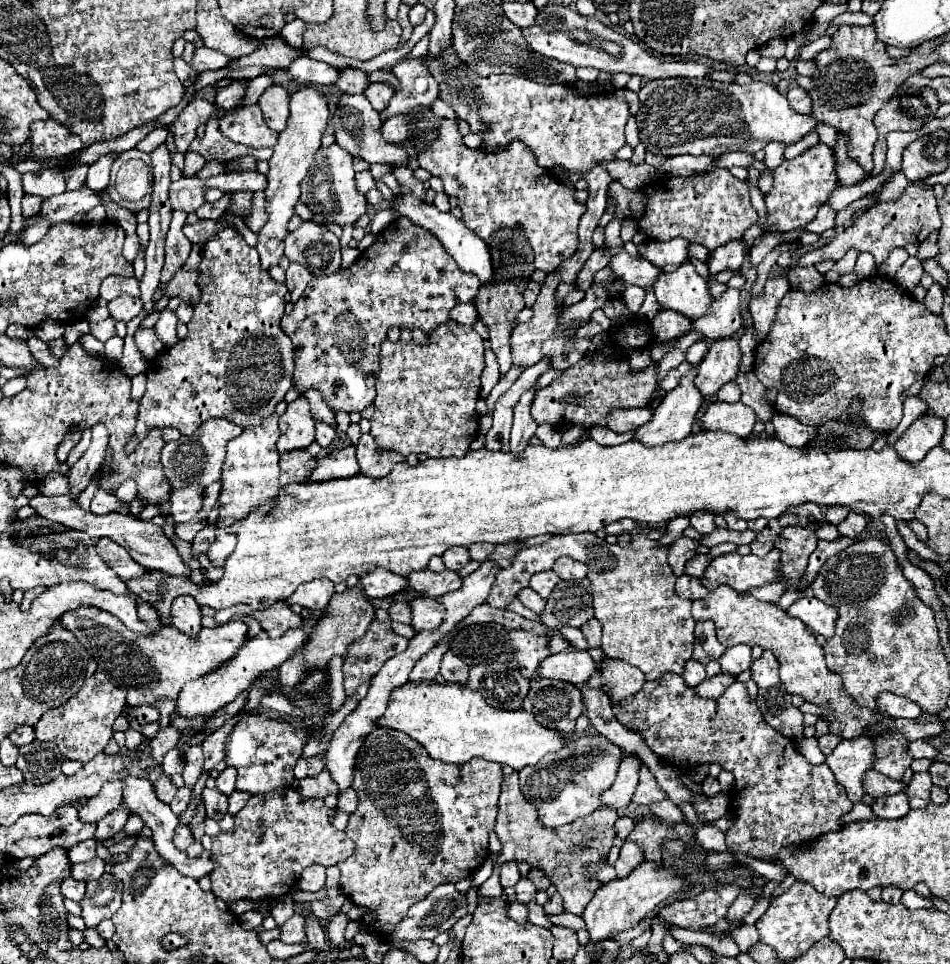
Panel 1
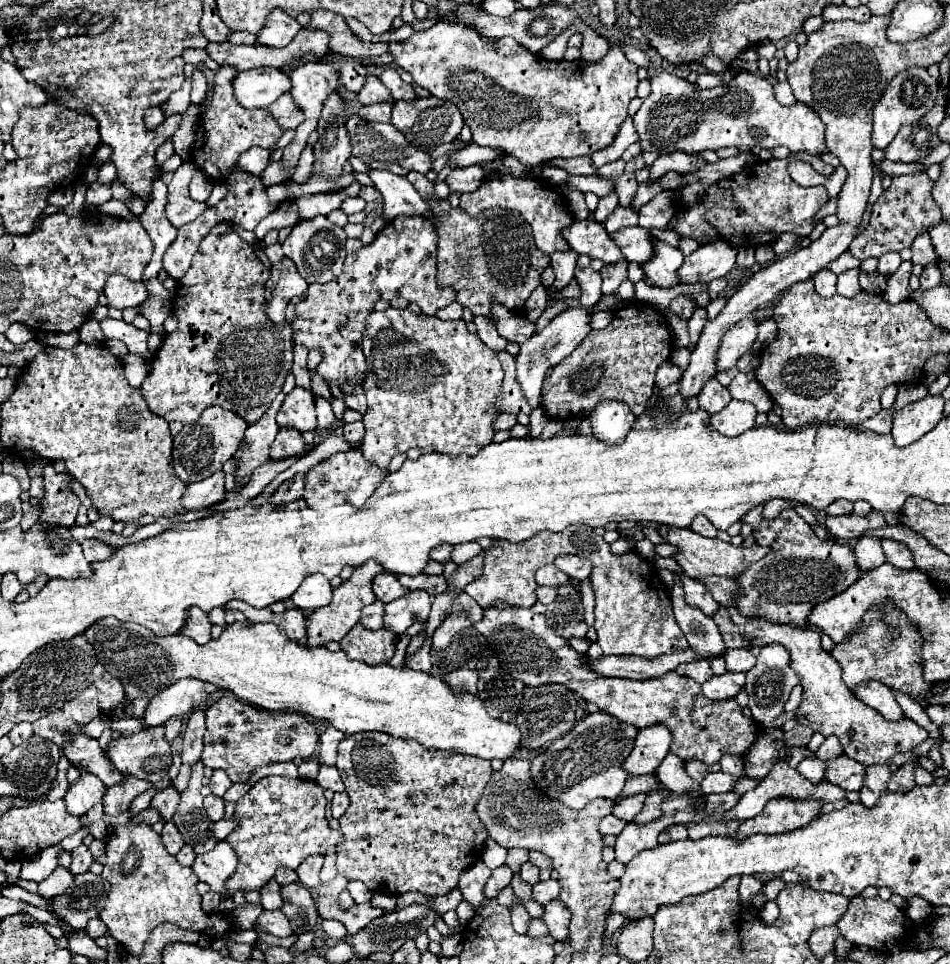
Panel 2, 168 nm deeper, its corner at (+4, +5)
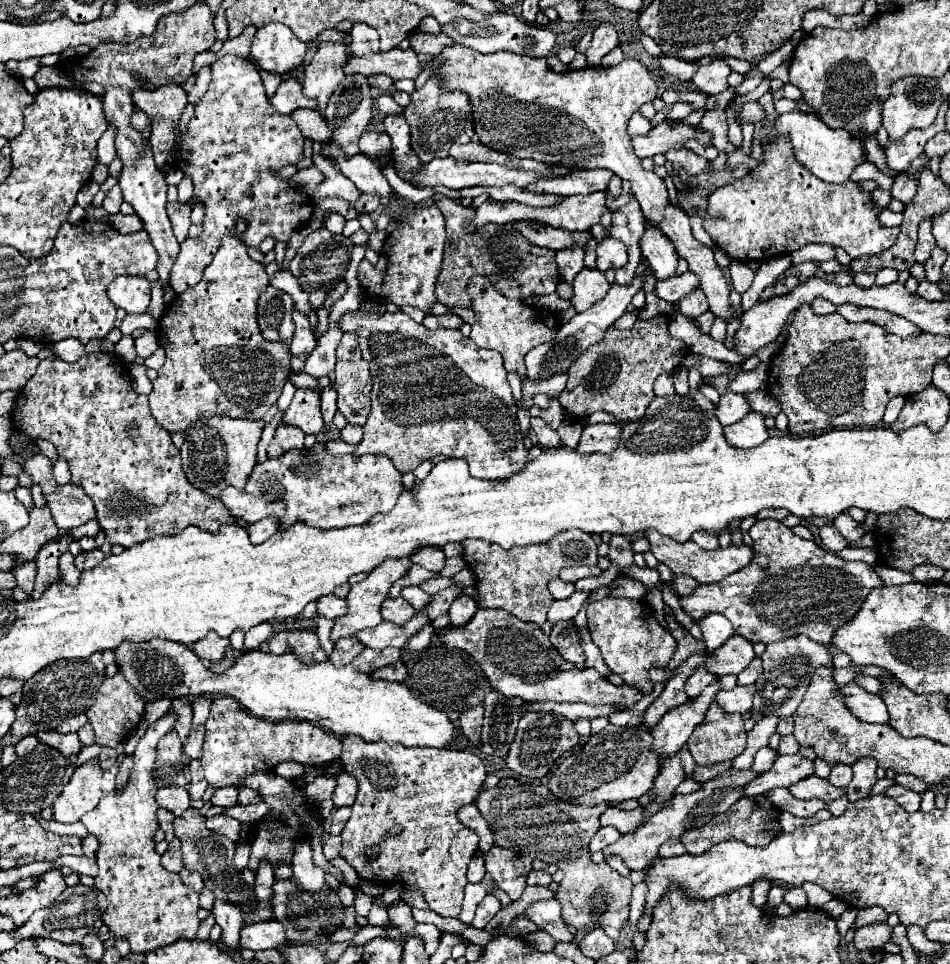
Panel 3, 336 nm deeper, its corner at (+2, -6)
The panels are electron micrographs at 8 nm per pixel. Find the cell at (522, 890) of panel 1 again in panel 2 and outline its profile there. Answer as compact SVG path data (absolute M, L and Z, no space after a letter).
M530 861L524 863L524 865L520 867L520 871L518 871L518 877L520 877L522 881L530 883L530 885L534 885L534 883L538 881L538 875L540 875L540 871L538 871Z

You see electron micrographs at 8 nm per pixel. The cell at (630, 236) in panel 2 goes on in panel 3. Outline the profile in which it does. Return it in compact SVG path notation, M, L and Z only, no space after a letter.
M606 238L598 244L598 248L596 248L596 268L600 272L624 268L626 264L628 264L628 254L626 254L626 248L620 240Z

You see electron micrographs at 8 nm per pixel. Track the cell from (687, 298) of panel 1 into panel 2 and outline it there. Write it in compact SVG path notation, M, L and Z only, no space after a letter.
M658 241L654 247L654 259L648 261L646 265L642 265L644 275L662 289L670 289L674 285L678 285L678 269L684 261L684 255L680 249Z

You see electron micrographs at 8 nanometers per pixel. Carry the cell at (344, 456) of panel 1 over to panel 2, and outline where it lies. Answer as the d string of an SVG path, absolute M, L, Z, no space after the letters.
M296 473L292 479L288 479L288 481L284 481L278 489L276 489L276 493L274 493L274 497L272 497L272 503L288 503L288 501L294 501L294 499L300 499L302 497L302 493L304 493L304 481L306 479L306 473Z

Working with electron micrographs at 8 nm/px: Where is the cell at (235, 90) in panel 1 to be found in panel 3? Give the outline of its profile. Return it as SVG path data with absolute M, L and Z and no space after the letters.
M294 78L282 80L276 96L270 102L280 114L292 114L298 108L316 108L316 100L308 100L302 94L302 84Z

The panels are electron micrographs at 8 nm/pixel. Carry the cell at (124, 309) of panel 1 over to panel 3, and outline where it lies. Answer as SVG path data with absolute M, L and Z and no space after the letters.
M118 276L108 284L108 298L128 314L142 314L150 306L150 284L144 276Z

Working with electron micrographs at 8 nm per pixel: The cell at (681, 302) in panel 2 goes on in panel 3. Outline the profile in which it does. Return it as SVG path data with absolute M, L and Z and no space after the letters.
M698 288L696 292L692 292L690 296L684 296L684 300L680 300L680 312L688 318L696 318L700 314L704 314L708 310L708 302L706 302L706 296L704 292Z

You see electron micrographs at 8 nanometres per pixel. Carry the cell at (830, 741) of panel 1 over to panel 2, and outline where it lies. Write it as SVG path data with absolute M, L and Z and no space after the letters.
M830 735L830 737L826 737L826 739L824 739L824 743L818 747L818 751L816 751L816 757L818 757L818 759L824 759L824 761L828 761L828 759L834 759L834 757L838 757L840 753L842 753L842 745L840 745L838 737Z

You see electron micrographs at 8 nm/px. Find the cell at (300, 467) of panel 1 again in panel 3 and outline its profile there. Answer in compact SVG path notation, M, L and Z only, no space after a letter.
M280 422L274 434L274 440L268 444L268 456L276 458L288 452L290 448L304 448L304 432L300 432L300 428L296 426Z

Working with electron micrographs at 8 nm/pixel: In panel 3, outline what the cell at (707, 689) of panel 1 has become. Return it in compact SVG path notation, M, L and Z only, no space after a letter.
M736 686L732 690L720 690L716 696L716 704L724 710L724 712L750 712L752 710L752 686Z

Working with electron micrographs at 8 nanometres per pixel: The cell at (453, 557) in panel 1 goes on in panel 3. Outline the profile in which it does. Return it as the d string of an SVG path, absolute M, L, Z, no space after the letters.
M422 548L420 552L416 552L416 556L410 558L414 564L420 564L424 566L426 570L432 570L432 572L440 572L444 568L444 562L446 562L446 556L440 548Z

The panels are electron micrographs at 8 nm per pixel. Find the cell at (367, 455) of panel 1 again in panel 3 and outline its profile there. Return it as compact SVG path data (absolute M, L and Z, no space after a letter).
M346 424L342 428L342 440L348 442L348 444L360 444L360 440L362 440L362 428Z

